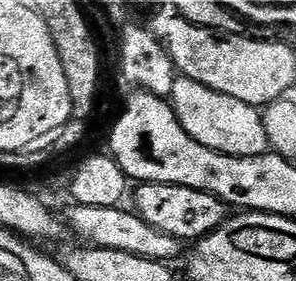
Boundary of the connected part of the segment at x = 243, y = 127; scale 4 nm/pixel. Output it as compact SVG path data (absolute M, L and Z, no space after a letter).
M182 77L176 78L169 102L193 141L201 141L201 145L226 155L268 154L267 130L260 108L250 107L245 101L237 101L237 97L217 93L197 81Z

